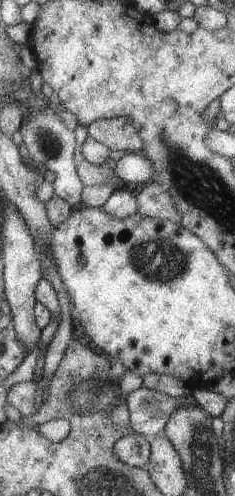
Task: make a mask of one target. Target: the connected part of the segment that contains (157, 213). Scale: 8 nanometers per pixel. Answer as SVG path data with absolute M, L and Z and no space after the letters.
M149 181L138 188L137 214L151 217L159 221L169 220L180 224L181 216L171 200L171 196L165 192L165 188L157 182Z

